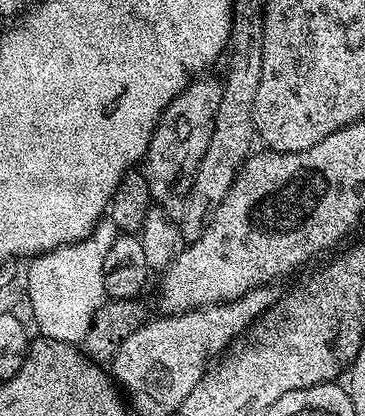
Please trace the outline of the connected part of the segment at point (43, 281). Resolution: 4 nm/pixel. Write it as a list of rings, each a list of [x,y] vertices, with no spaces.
[[[104,217],[87,239],[66,243],[29,260],[28,289],[25,302],[30,303],[37,334],[44,339],[81,344],[92,325],[92,317],[107,302],[104,289],[104,256],[112,249],[112,241],[120,234],[118,227]]]

